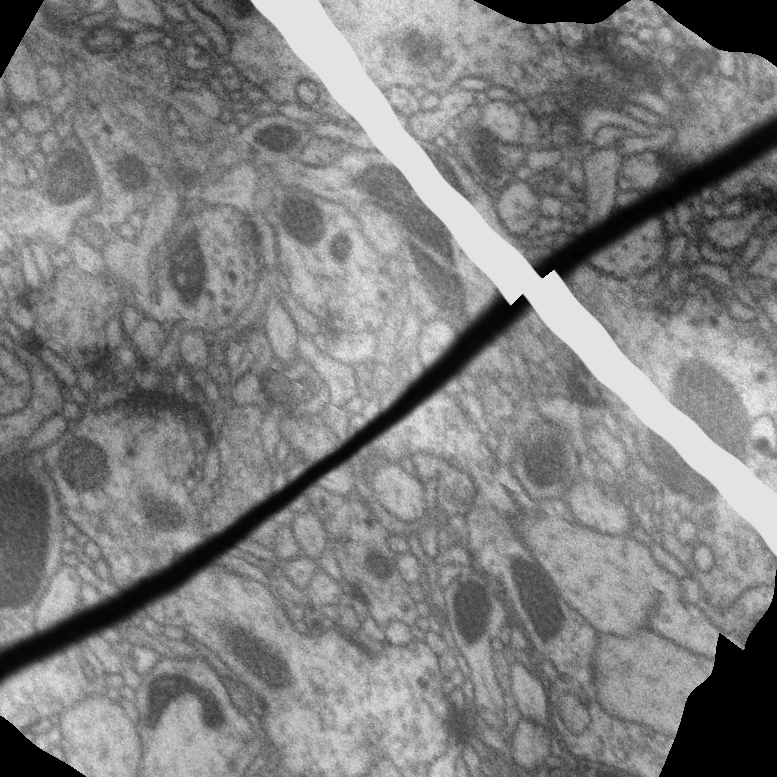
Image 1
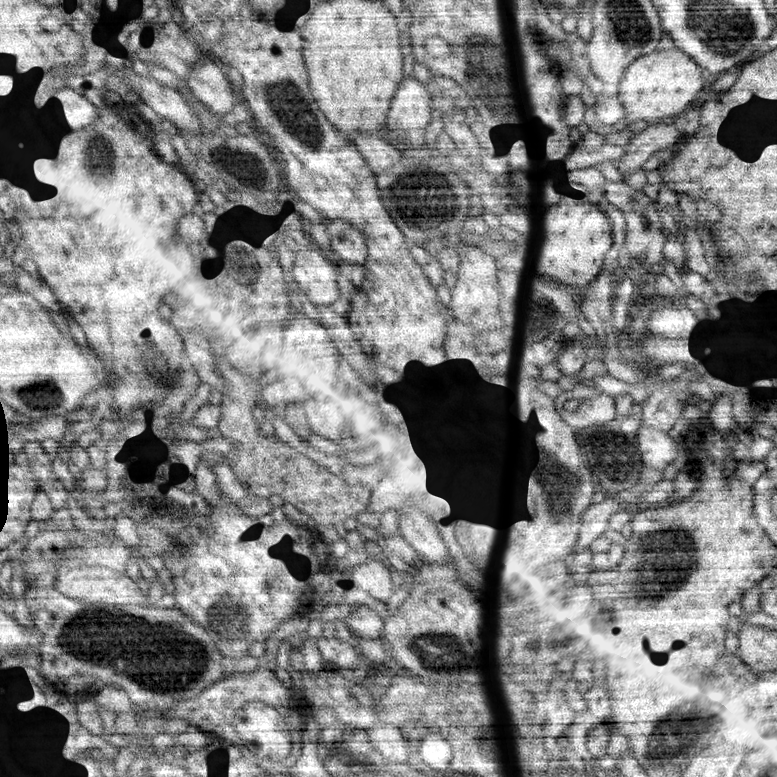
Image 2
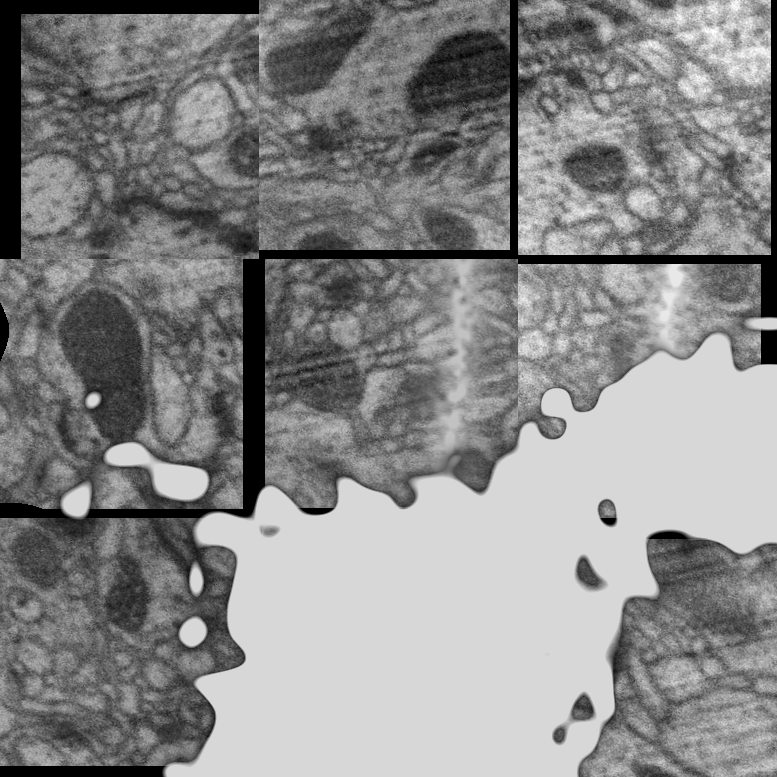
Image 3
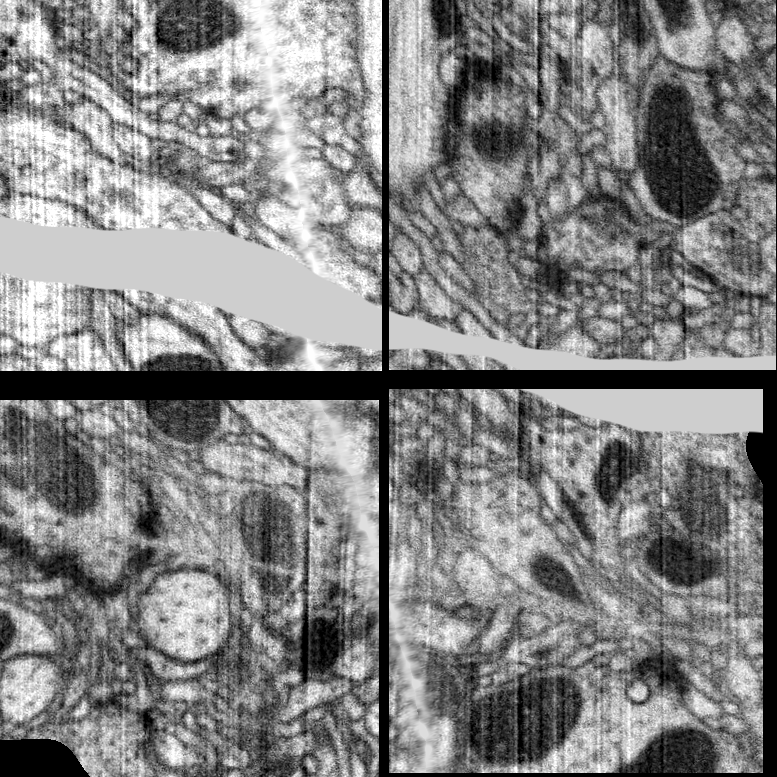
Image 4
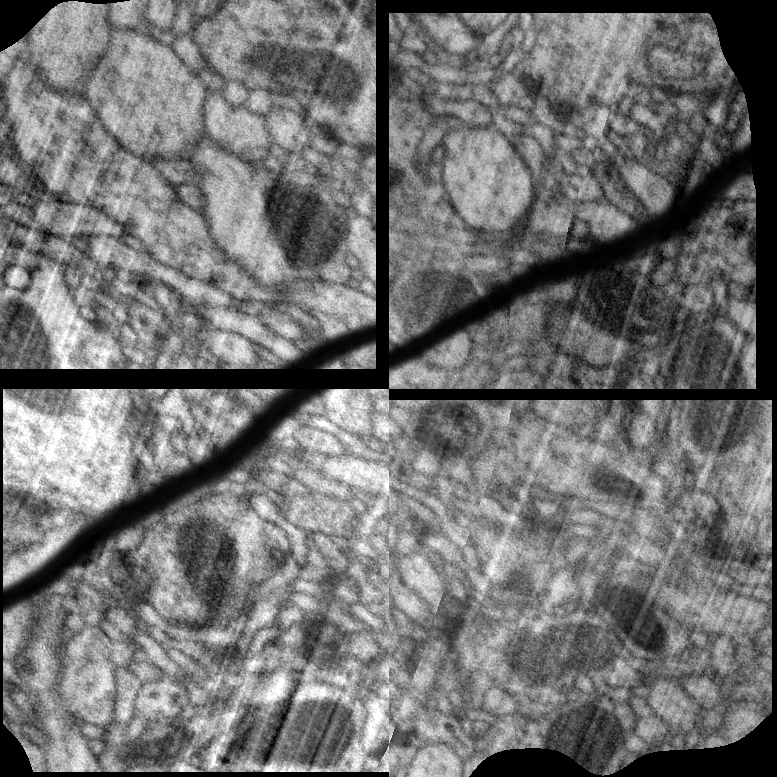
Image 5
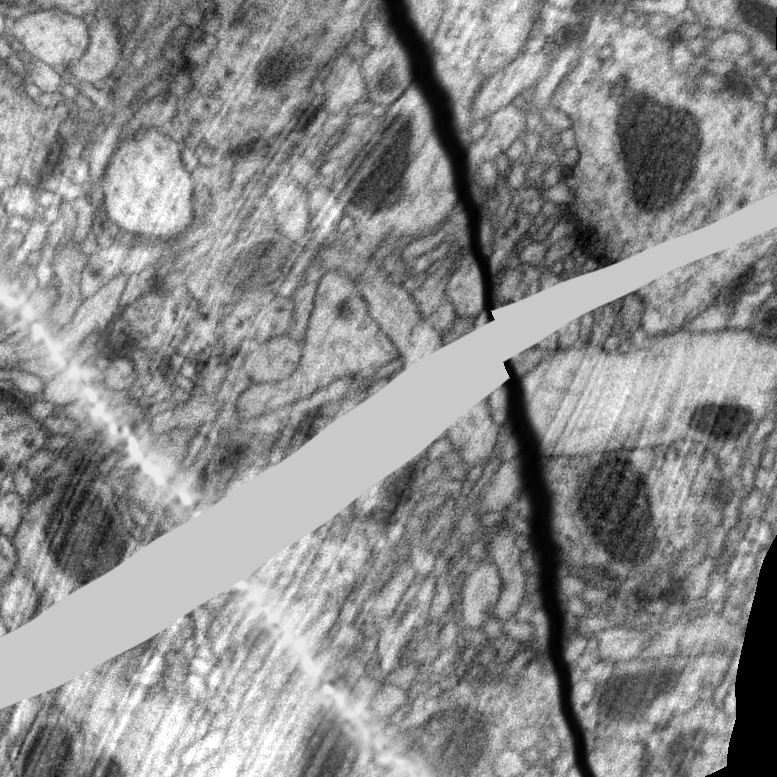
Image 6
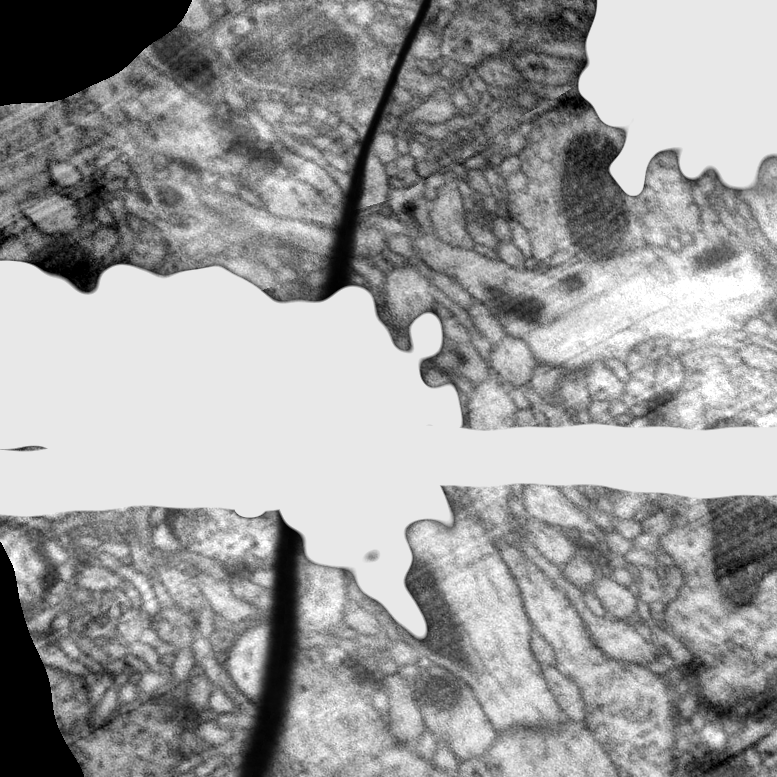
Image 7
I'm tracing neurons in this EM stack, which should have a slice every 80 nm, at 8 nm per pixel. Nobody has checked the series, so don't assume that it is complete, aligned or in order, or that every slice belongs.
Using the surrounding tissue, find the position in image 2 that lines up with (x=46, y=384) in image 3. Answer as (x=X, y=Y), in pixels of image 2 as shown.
(x=118, y=710)

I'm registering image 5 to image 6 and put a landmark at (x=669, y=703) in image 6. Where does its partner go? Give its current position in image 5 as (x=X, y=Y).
(x=279, y=760)

